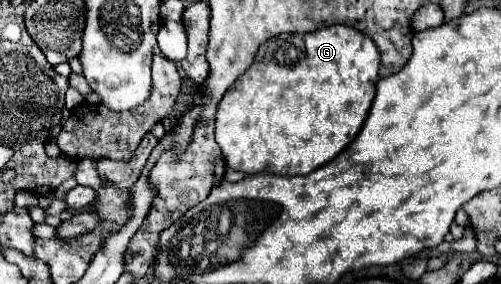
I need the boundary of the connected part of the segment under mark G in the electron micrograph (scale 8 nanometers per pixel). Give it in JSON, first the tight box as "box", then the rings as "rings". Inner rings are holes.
{"box":[216,24,380,176],"rings":[[[344,24],[328,26],[328,28],[322,28],[322,30],[304,34],[304,36],[302,34],[280,34],[280,36],[274,36],[272,40],[264,42],[260,46],[258,56],[256,56],[254,64],[250,66],[250,70],[246,70],[246,74],[236,80],[234,88],[224,94],[224,98],[220,100],[218,110],[216,110],[216,142],[222,148],[228,168],[240,170],[244,174],[272,172],[272,174],[284,174],[284,176],[298,176],[298,174],[308,174],[308,172],[324,166],[332,158],[336,158],[356,138],[356,134],[360,132],[360,128],[368,116],[368,110],[370,110],[370,104],[372,104],[374,92],[376,92],[378,66],[380,66],[380,54],[378,54],[376,44],[372,42],[372,38],[368,38],[366,34],[362,34],[354,28],[348,28]]]}

